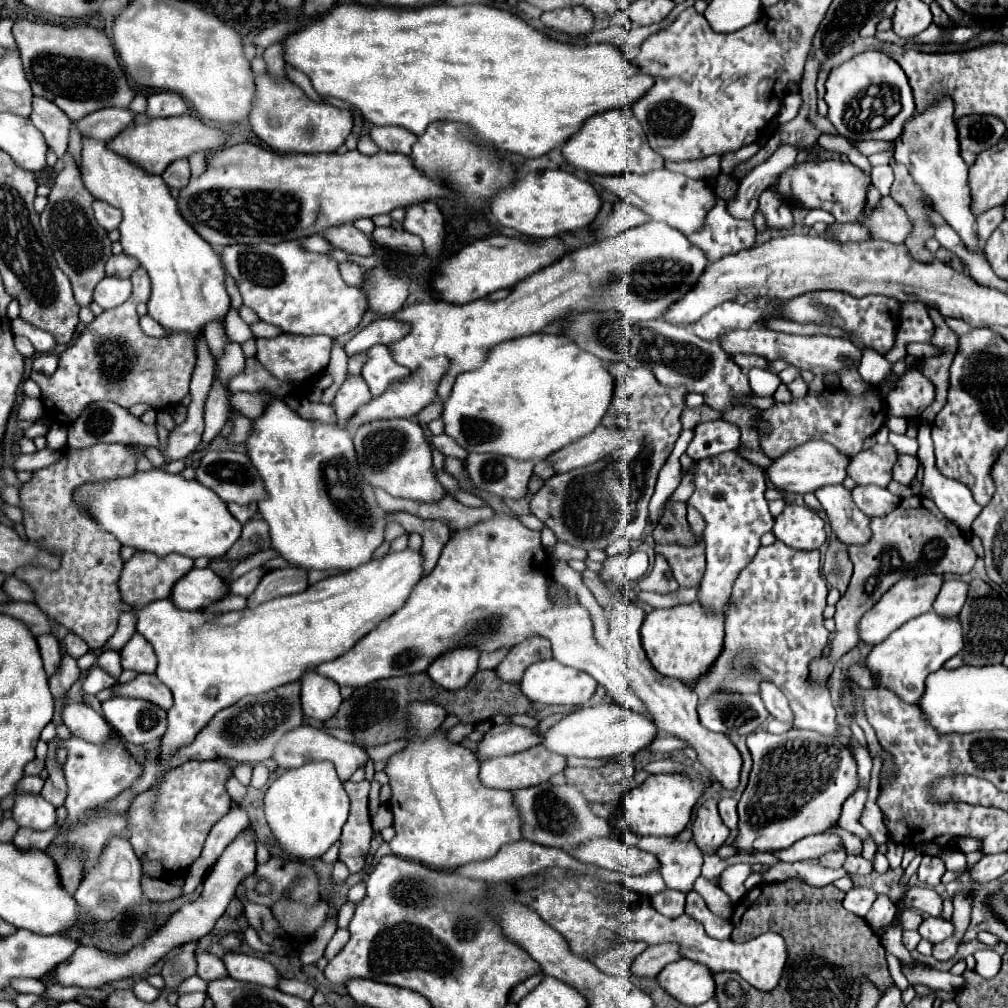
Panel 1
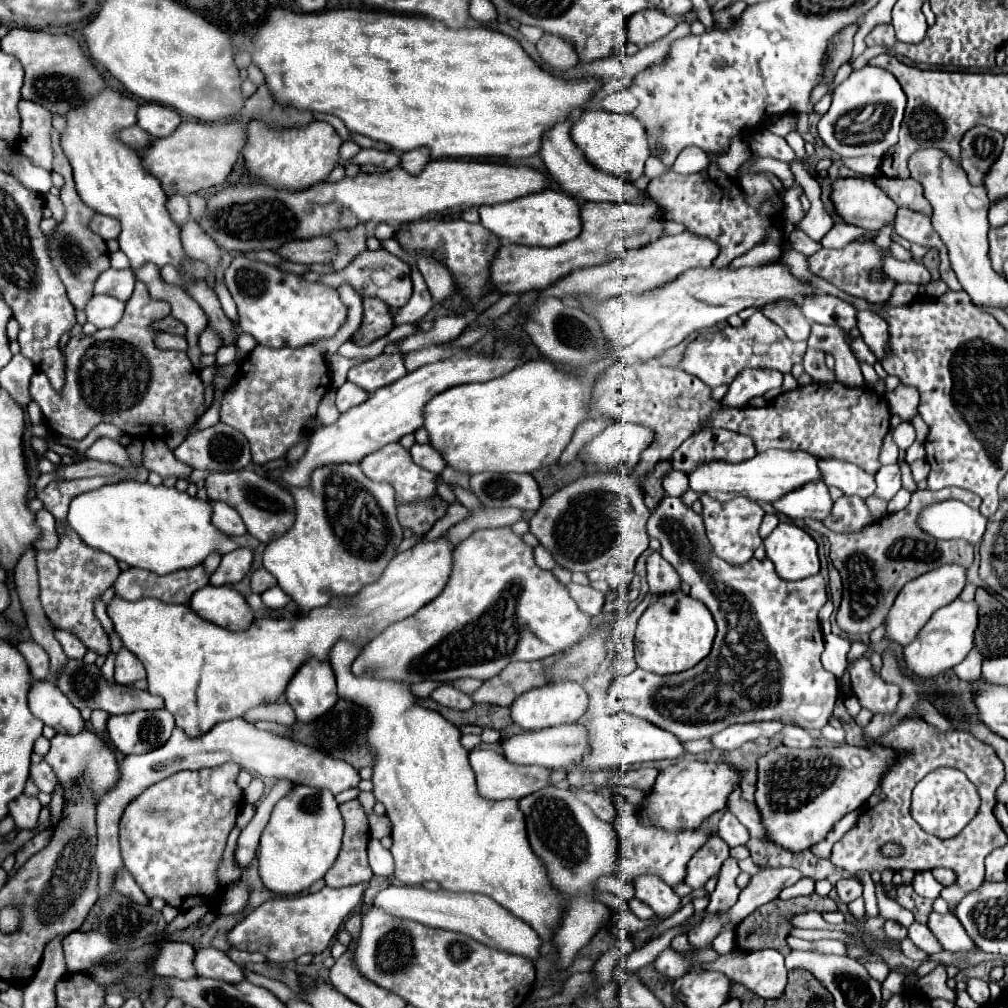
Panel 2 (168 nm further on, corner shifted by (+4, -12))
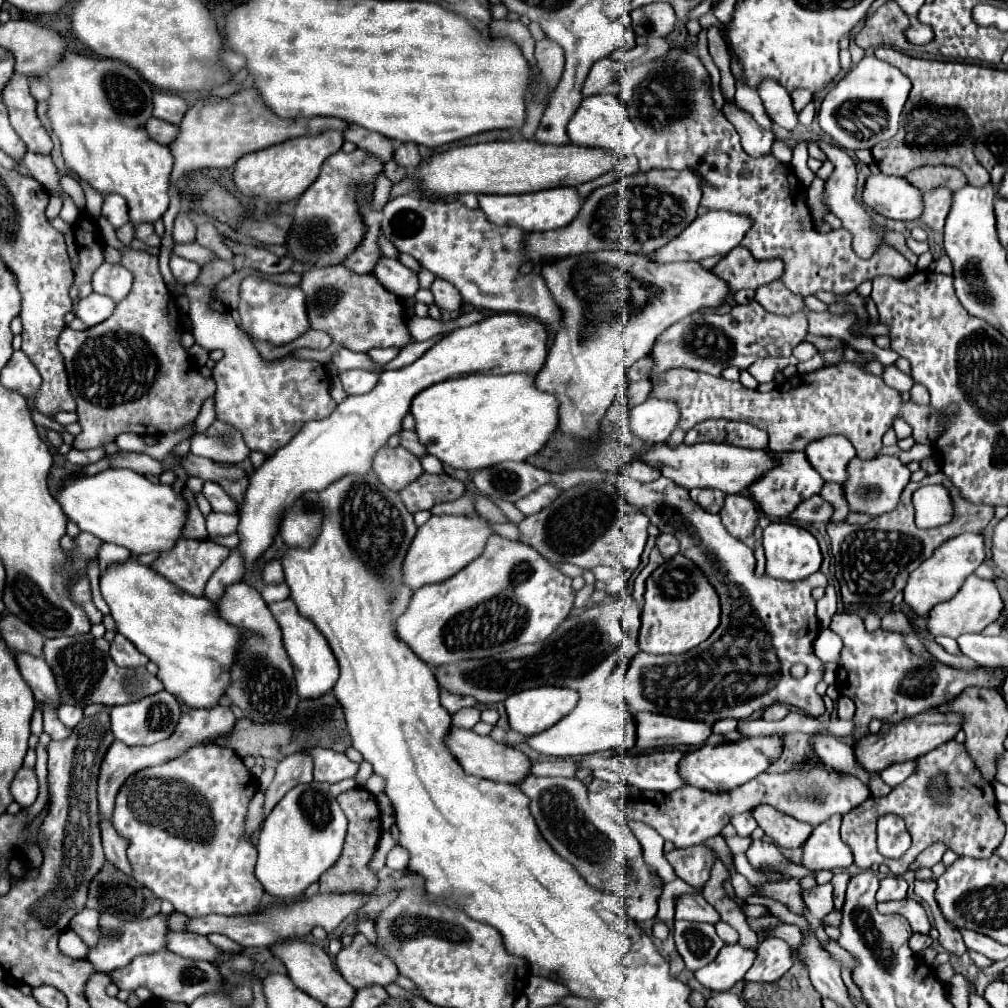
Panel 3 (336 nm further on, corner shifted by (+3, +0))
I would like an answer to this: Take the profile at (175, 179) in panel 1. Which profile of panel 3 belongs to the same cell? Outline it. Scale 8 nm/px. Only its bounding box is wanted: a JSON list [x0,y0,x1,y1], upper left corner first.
[173,213,195,243]

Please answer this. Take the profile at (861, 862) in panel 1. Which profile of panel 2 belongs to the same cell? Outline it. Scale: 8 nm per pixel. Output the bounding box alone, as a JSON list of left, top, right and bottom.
[836,877,862,903]

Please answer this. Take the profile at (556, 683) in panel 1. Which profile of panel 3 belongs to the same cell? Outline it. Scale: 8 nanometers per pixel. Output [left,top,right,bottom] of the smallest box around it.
[505,687,579,737]

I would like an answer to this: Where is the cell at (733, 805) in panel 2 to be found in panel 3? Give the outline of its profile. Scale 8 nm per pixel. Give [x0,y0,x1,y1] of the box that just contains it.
[751,805,813,849]

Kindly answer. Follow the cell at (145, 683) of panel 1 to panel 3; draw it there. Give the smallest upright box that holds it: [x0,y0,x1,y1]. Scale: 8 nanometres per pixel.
[43,633,163,707]

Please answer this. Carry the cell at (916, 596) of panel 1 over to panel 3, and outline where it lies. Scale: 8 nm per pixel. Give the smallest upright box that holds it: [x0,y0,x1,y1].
[903,533,985,615]

